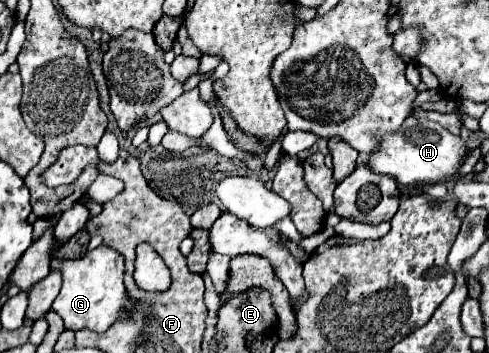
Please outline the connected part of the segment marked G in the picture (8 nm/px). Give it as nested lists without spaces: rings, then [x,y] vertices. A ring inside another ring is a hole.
[[[100,245],[96,253],[86,253],[78,261],[54,259],[52,269],[62,271],[62,289],[54,299],[52,309],[62,317],[66,329],[90,329],[104,333],[110,325],[126,317],[126,313],[134,317],[134,313],[140,309],[140,303],[132,301],[124,287],[124,257],[107,245]]]

